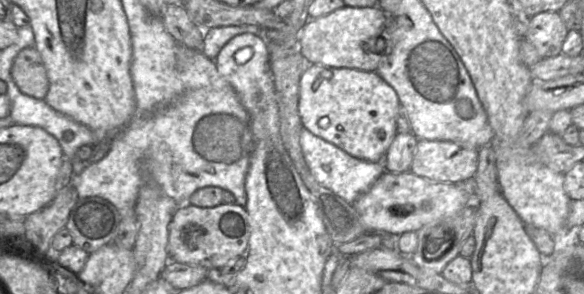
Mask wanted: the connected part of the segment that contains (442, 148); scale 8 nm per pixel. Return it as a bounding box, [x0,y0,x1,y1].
[410,139,478,183]

